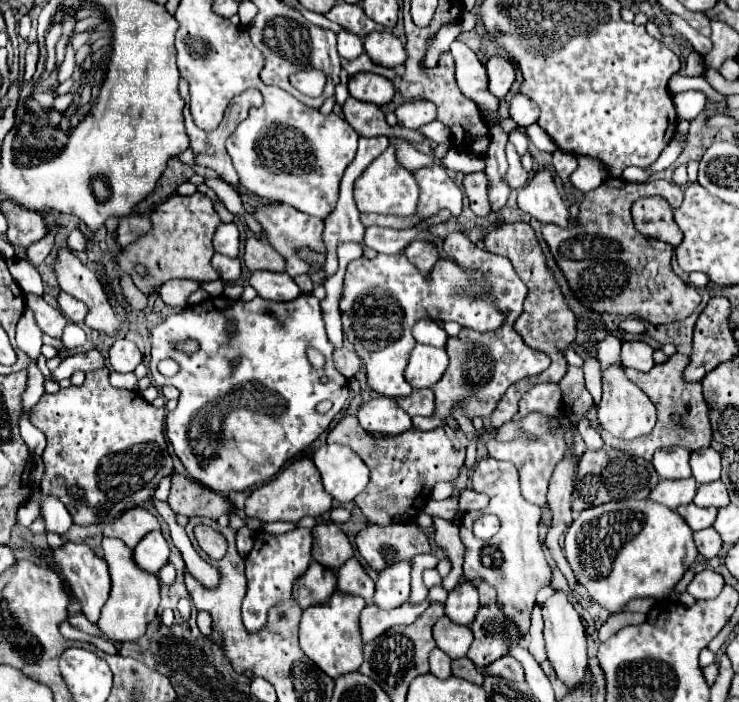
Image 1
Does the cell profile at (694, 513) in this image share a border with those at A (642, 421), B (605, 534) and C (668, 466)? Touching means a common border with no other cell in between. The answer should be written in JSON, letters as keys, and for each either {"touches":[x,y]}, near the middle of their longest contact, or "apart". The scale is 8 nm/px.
{"A":"apart","B":{"touches":[684,520]},"C":"apart"}

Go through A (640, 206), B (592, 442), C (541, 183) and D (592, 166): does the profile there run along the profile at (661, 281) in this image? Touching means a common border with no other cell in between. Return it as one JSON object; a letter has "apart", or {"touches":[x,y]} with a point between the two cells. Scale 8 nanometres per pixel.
{"A":{"touches":[637,228]},"B":"apart","C":{"touches":[565,227]},"D":{"touches":[598,185]}}

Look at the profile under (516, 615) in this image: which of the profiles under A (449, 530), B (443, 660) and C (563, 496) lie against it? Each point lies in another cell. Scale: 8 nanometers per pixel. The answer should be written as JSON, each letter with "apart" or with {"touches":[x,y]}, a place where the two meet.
{"A":{"touches":[462,539]},"B":"apart","C":{"touches":[544,547]}}

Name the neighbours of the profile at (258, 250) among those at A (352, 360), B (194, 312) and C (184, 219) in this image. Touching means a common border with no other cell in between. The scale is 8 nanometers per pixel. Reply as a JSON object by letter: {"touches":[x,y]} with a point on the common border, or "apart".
{"A":"apart","B":"apart","C":"apart"}

